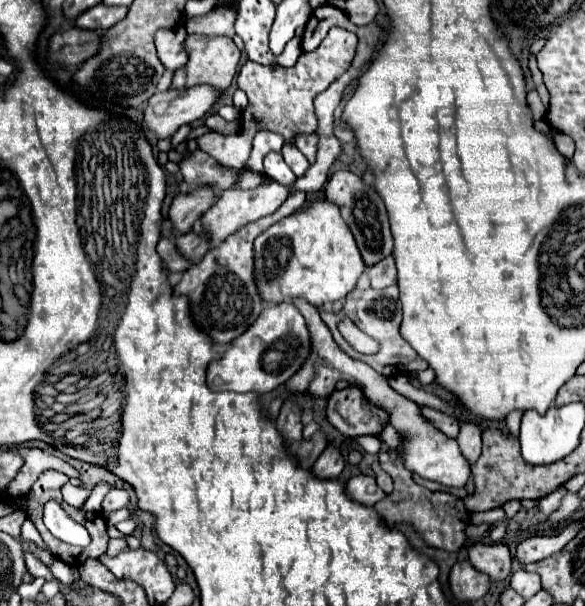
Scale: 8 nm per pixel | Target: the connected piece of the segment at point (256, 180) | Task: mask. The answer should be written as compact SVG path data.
M240 169L238 171L238 181L236 181L236 189L256 189L258 185L266 185L266 183L270 183L272 179L268 179L266 175L262 175L262 173L254 173L254 171L250 171L250 169Z

